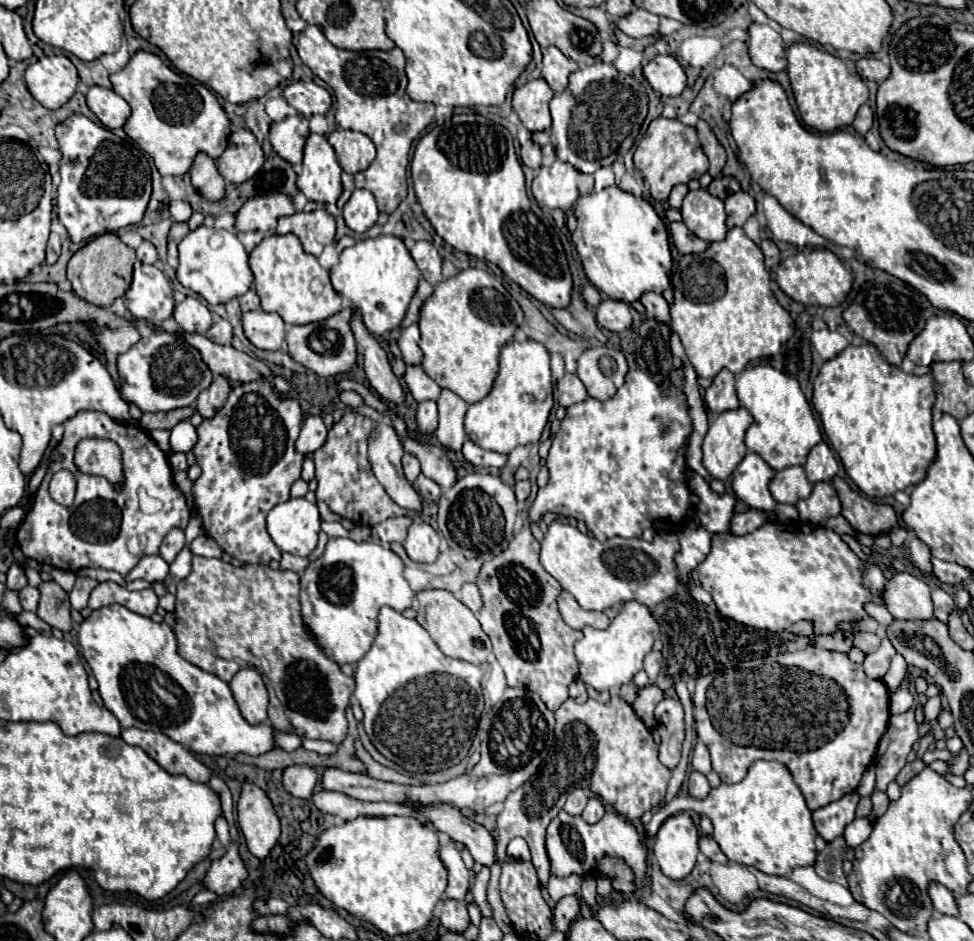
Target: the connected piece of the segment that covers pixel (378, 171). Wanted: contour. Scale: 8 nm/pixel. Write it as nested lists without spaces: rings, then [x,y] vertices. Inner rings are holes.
[[[308,26],[304,32],[300,32],[296,50],[302,62],[334,90],[336,122],[344,130],[358,130],[366,134],[376,144],[378,154],[374,162],[366,170],[354,174],[356,188],[370,190],[380,212],[394,212],[400,200],[406,196],[408,150],[434,118],[434,104],[410,100],[406,94],[408,78],[404,74],[402,50],[342,50],[336,48],[318,26]]]

